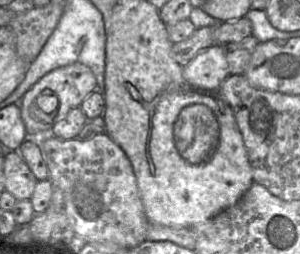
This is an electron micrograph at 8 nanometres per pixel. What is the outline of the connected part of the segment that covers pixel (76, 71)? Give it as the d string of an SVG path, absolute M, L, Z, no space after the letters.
M79 62L57 68L35 83L19 102L21 117L29 138L42 138L51 134L52 127L63 120L74 108L97 89L97 80L92 70Z

